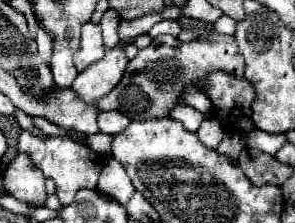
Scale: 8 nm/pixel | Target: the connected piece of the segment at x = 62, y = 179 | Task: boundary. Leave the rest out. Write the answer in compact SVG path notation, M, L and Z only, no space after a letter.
M21 131L19 143L17 143L17 151L25 153L31 159L31 163L43 173L45 179L53 179L55 181L55 187L57 187L55 193L57 193L57 197L59 197L63 207L73 203L73 195L79 189L95 189L97 181L99 181L99 173L103 169L103 159L101 159L99 153L91 151L83 143L73 141L67 135L55 135L55 137L45 135L45 137L39 137L39 135L31 133L31 131Z

